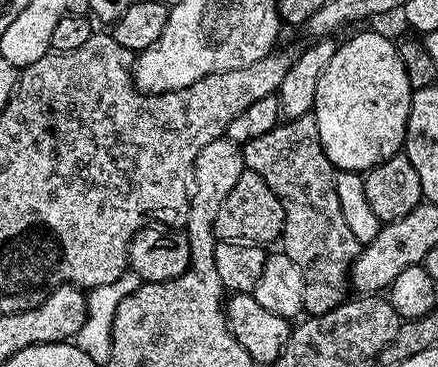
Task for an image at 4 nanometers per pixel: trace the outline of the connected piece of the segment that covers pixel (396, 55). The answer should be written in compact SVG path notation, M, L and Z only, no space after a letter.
M360 31L353 39L341 42L318 81L314 108L320 144L332 166L342 171L367 173L370 168L397 154L404 145L413 90L397 44L391 43L386 36L376 31Z

